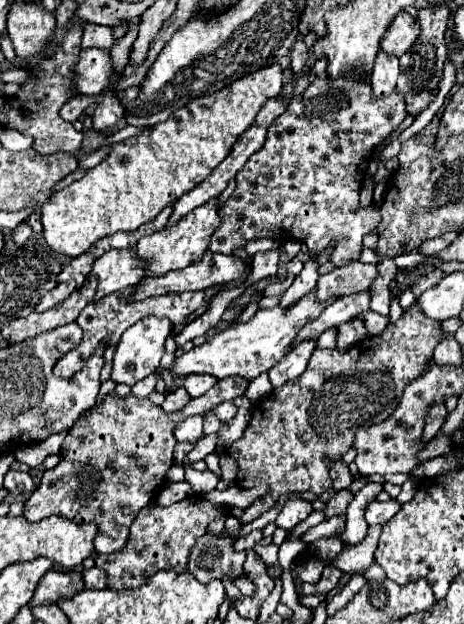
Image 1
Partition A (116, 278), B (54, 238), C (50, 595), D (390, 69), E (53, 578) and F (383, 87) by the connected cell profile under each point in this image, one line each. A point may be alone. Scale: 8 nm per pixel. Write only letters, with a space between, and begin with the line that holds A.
A
B
C E
D F

